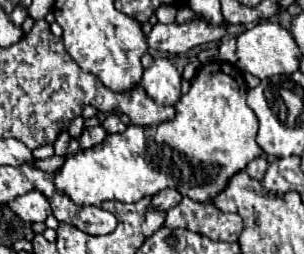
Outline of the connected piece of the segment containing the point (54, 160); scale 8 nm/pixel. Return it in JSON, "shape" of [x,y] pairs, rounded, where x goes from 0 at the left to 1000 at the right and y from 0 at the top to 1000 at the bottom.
{"shape":[[[178,610],[168,622],[148,630],[115,630],[102,626],[92,642],[115,661],[128,661],[145,677],[168,681],[184,665],[197,661],[211,642],[214,618]]]}

